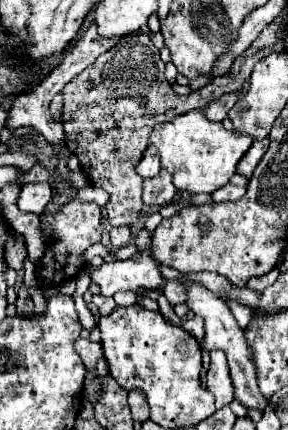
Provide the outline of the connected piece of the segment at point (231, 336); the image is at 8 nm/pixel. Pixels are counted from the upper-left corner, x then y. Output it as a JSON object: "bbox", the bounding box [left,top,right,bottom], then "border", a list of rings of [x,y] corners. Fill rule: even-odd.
{"bbox":[184,282,266,410],"border":[[[186,282],[184,284],[188,286],[188,306],[194,314],[202,316],[204,318],[204,326],[206,326],[206,336],[204,336],[204,348],[206,350],[224,350],[224,354],[228,356],[228,364],[230,364],[230,376],[232,376],[232,386],[234,386],[234,394],[236,394],[236,400],[242,404],[242,406],[248,406],[248,408],[256,408],[256,410],[264,410],[266,408],[266,398],[262,396],[262,392],[258,390],[258,382],[256,382],[256,364],[252,360],[252,348],[250,344],[246,342],[246,336],[244,336],[244,330],[238,326],[238,322],[234,320],[230,308],[226,306],[226,302],[222,298],[218,298],[216,294],[212,294],[210,290],[206,290],[204,286],[198,286],[198,284],[192,284],[192,282]]]}

